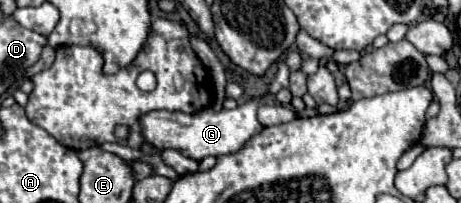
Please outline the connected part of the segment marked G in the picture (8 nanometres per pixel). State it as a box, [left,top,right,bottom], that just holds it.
[139,97,263,161]

